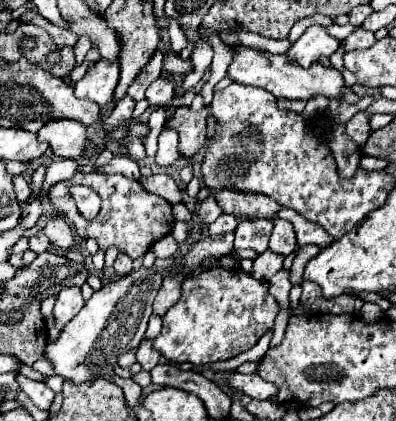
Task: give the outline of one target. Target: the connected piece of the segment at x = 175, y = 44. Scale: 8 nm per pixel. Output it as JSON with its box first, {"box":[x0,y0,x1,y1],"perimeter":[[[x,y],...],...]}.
{"box":[168,18,186,52],"perimeter":[[[168,18],[170,24],[168,24],[168,36],[170,36],[170,44],[172,44],[172,50],[174,52],[180,52],[184,46],[186,46],[186,38],[184,38],[184,32],[180,30],[176,18]]]}

